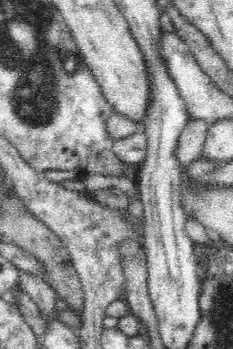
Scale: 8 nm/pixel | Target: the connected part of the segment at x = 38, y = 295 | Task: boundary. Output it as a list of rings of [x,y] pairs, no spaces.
[[[21,272],[18,277],[18,287],[38,306],[40,313],[45,317],[58,318],[56,294],[49,284],[37,275]]]

